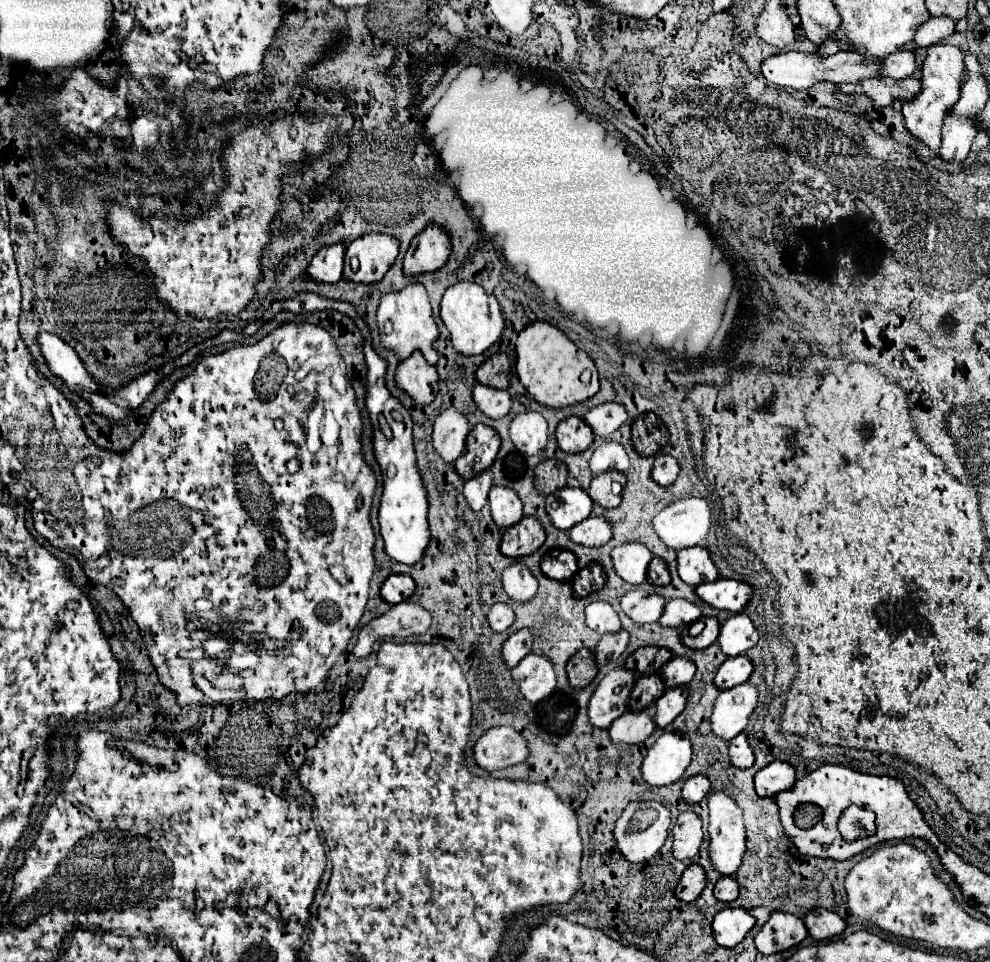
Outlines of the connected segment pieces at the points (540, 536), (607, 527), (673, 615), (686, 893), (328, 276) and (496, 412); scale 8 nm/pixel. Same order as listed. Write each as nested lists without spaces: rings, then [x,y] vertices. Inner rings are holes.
[[[525,516],[519,524],[507,528],[500,544],[500,551],[509,558],[519,558],[535,552],[545,542],[545,528],[533,516]]]
[[[589,516],[587,520],[575,524],[575,528],[569,530],[571,540],[583,546],[603,546],[607,540],[611,540],[611,522],[601,516]]]
[[[673,598],[667,602],[665,612],[659,620],[663,626],[689,626],[701,618],[701,608],[685,598]]]
[[[691,864],[683,872],[683,878],[679,880],[679,886],[675,890],[675,896],[679,900],[683,900],[683,902],[695,902],[699,898],[699,894],[703,892],[705,884],[707,884],[707,876],[705,876],[703,866]]]
[[[331,244],[327,248],[321,248],[309,268],[307,274],[311,274],[317,282],[339,282],[343,278],[343,252],[347,250],[345,244]]]
[[[475,384],[473,400],[483,414],[497,420],[503,418],[511,410],[511,394],[499,388],[483,388],[483,384]]]

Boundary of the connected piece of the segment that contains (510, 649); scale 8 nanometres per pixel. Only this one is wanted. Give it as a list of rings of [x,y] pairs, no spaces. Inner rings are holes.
[[[527,628],[517,630],[515,634],[511,634],[505,644],[503,644],[503,658],[507,662],[507,666],[517,666],[529,652],[533,646],[533,634]]]

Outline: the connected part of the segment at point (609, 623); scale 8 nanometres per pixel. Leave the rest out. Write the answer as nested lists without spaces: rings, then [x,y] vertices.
[[[595,600],[595,602],[587,604],[585,616],[587,616],[587,626],[599,634],[621,630],[621,622],[619,622],[617,612],[605,600]]]

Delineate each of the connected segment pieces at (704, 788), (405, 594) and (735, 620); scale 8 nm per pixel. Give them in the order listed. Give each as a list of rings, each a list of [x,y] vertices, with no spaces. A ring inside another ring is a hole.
[[[691,776],[683,786],[683,800],[689,804],[701,802],[711,790],[711,780],[707,776]]]
[[[391,574],[381,586],[381,596],[389,604],[399,604],[407,600],[413,592],[415,592],[415,580],[407,574]]]
[[[739,612],[721,624],[721,634],[717,640],[721,644],[723,654],[739,656],[757,644],[759,634],[753,620],[745,612]]]

